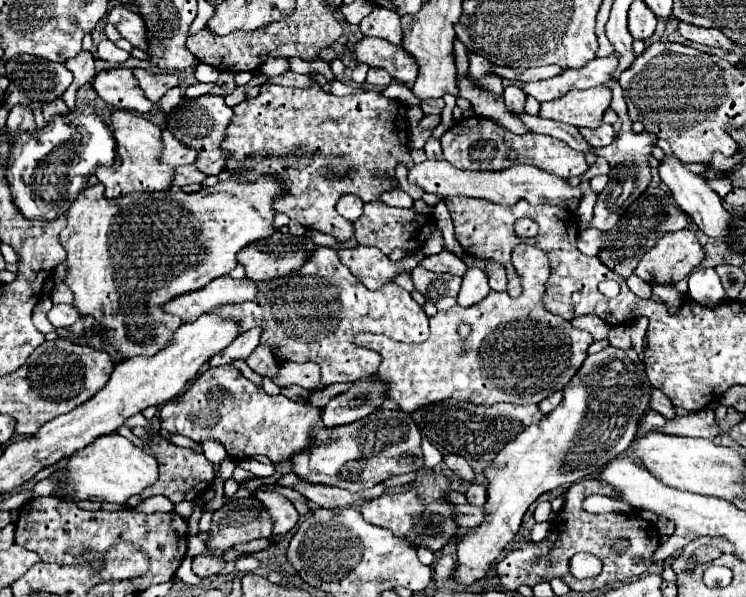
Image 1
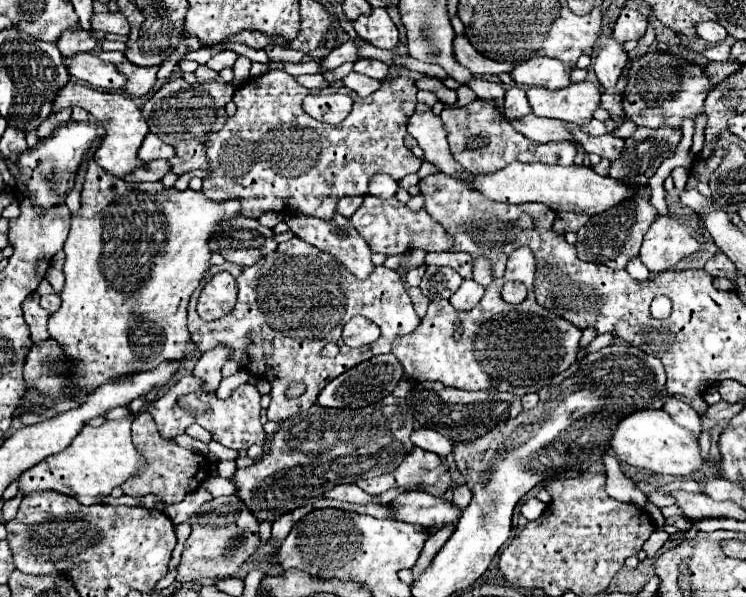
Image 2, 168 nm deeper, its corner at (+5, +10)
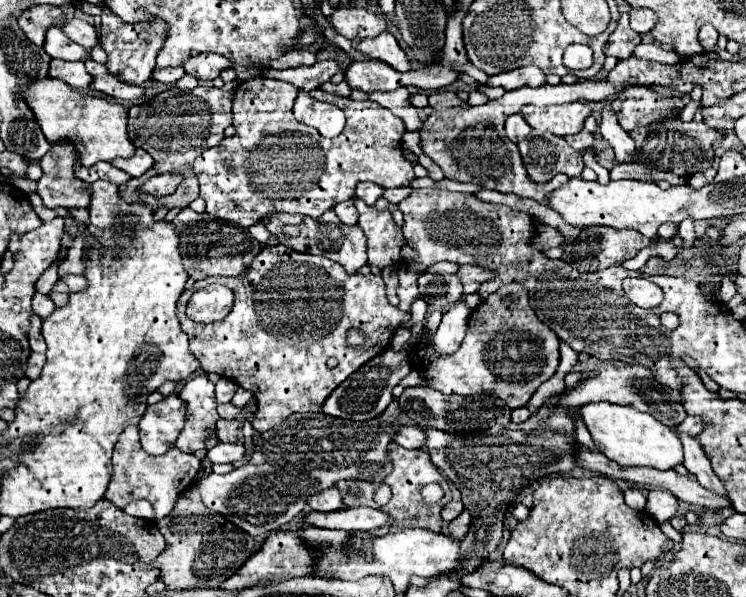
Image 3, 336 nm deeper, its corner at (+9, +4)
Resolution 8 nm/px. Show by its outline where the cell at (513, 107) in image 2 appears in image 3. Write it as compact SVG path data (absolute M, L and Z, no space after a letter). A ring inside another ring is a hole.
M512 114L508 120L506 120L506 136L512 140L512 142L522 142L524 138L528 138L528 134L532 132L532 128L528 126L528 122L520 116L520 114Z

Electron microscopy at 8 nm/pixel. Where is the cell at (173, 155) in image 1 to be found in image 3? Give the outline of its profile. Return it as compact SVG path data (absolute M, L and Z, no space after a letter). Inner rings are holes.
M136 150L134 156L116 158L116 162L110 162L110 164L116 166L118 170L126 172L132 178L138 178L138 176L142 176L146 170L150 170L154 166L154 158L146 150Z

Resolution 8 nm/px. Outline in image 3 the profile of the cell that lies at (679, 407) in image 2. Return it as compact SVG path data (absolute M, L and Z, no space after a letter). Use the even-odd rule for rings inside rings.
M686 434L680 436L680 440L682 440L682 446L684 446L684 462L682 464L686 466L686 470L696 476L700 486L712 490L714 494L720 494L720 496L728 498L728 492L724 490L724 484L714 474L714 470L710 466L710 460L704 456L704 450L698 444L698 440L692 438L692 436L686 436Z

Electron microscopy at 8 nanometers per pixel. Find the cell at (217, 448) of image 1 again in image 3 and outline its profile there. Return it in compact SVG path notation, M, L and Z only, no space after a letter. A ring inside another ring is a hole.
M198 374L180 390L180 400L186 404L186 424L176 440L176 448L184 452L210 450L220 440L216 438L216 398L214 384L206 374Z

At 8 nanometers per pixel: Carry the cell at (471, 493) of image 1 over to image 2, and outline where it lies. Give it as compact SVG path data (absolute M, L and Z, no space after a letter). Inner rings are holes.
M466 484L456 486L456 488L452 490L452 502L458 504L460 508L466 508L466 506L470 504L470 500L472 500L472 490L470 490Z

